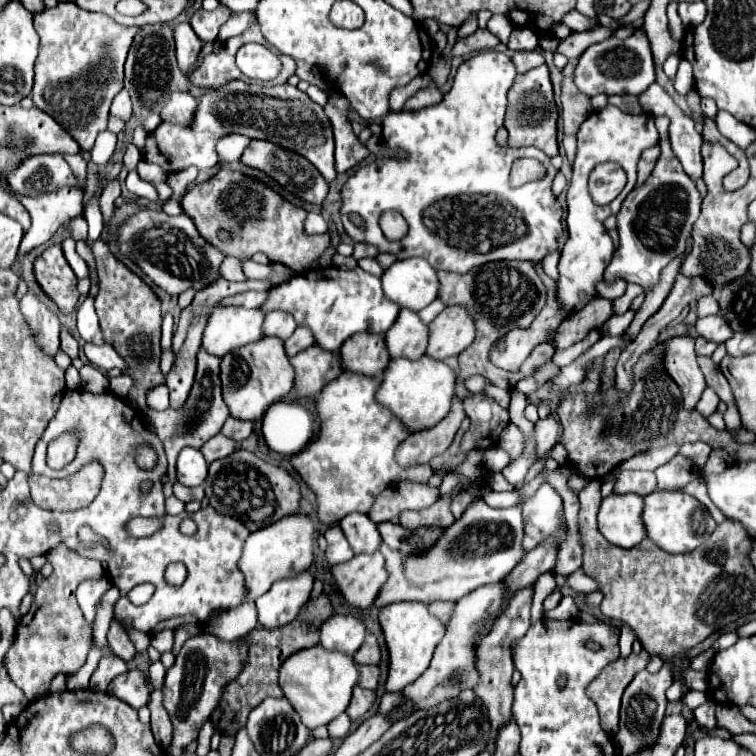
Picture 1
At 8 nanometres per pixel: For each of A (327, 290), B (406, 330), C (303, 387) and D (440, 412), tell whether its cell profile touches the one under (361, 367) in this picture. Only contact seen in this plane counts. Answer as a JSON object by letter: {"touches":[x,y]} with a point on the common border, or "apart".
{"A":{"touches":[361,331]},"B":{"touches":[387,347]},"C":{"touches":[341,359]},"D":{"touches":[385,369]}}

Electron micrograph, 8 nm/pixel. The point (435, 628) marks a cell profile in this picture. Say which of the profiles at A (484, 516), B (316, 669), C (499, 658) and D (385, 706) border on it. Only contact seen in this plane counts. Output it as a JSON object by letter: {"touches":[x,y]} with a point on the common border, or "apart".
{"A":{"touches":[404,600]},"B":"apart","C":"apart","D":{"touches":[394,692]}}

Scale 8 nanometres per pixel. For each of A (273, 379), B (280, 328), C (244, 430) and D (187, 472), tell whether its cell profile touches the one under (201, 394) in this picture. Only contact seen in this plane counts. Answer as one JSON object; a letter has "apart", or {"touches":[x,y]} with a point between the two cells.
{"A":{"touches":[221,387]},"B":"apart","C":{"touches":[223,423]},"D":{"touches":[185,447]}}

